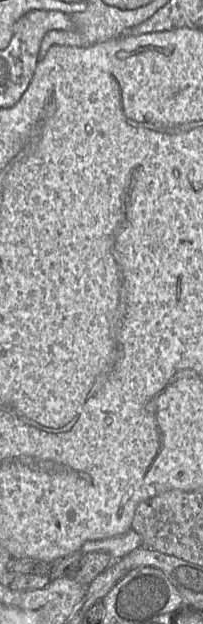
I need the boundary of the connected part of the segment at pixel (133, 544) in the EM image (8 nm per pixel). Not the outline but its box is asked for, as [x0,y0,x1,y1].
[80,529,142,562]

